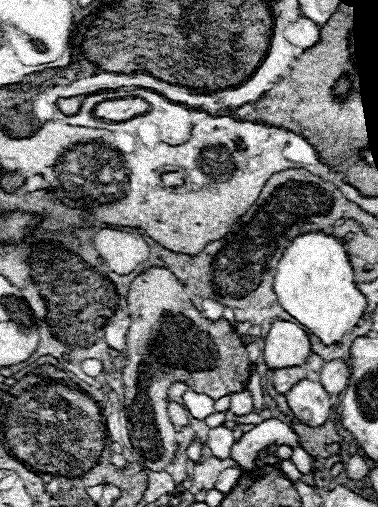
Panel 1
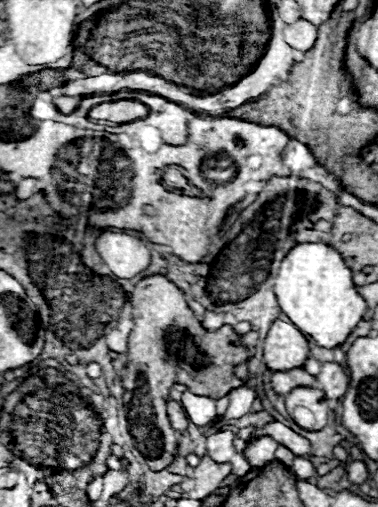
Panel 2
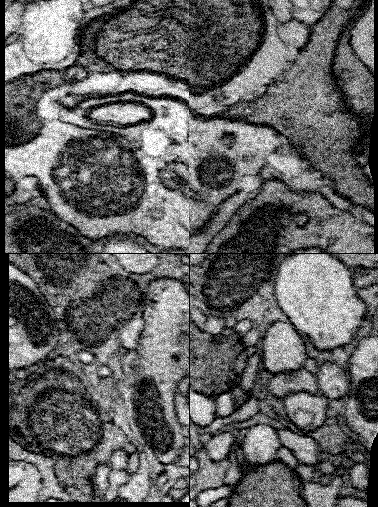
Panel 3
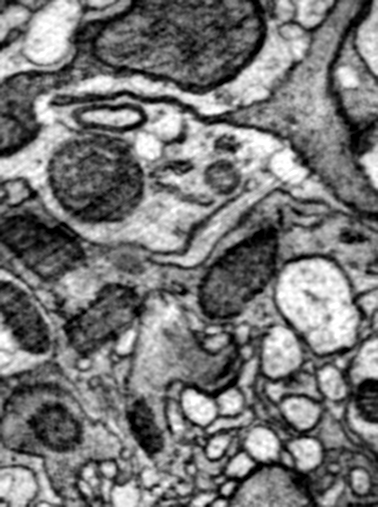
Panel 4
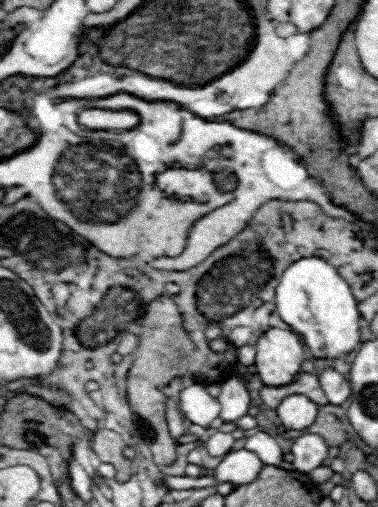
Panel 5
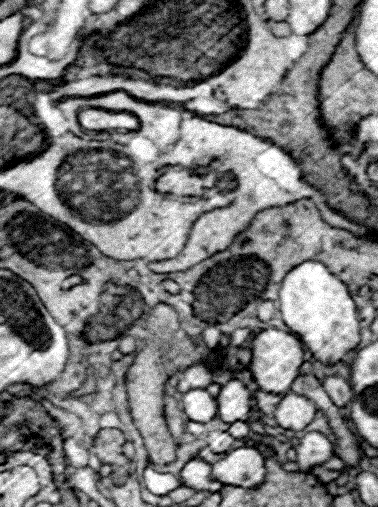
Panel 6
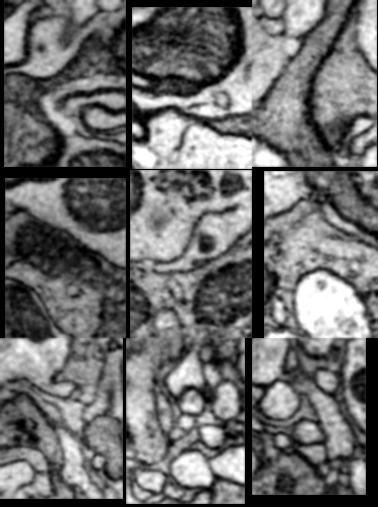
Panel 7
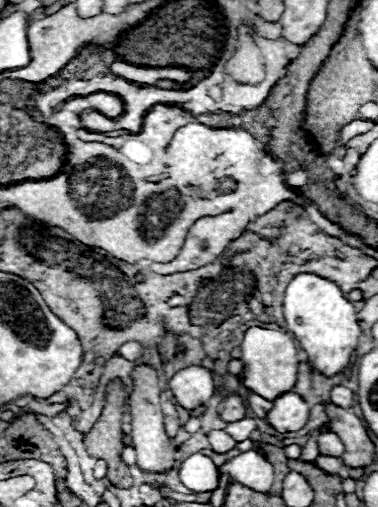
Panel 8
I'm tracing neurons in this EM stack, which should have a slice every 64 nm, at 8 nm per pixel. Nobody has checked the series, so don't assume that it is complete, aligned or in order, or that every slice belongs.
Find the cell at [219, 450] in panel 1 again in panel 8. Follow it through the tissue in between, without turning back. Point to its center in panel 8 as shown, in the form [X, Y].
[221, 442]

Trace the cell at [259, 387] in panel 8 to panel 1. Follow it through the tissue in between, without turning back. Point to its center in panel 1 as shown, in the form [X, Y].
[288, 345]

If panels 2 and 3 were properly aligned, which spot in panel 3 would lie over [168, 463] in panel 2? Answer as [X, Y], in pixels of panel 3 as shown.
[176, 458]

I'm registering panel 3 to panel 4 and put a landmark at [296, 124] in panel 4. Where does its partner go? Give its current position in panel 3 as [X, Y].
[291, 123]

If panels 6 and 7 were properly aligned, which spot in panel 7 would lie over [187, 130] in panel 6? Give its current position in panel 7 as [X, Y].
[192, 137]

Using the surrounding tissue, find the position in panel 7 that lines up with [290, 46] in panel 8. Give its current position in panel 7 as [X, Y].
[288, 43]

